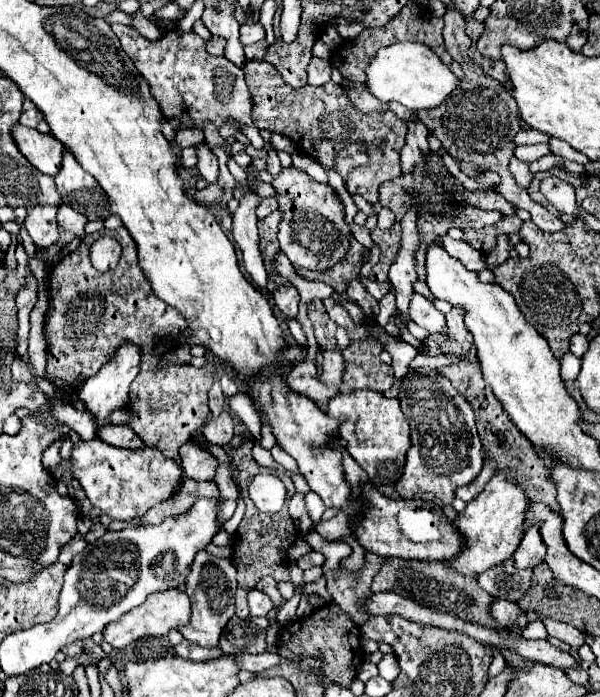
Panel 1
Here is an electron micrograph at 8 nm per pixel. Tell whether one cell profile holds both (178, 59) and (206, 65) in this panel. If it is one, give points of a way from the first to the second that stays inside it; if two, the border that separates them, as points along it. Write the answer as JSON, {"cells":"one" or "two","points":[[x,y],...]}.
{"cells":"one","points":[[194,70]]}

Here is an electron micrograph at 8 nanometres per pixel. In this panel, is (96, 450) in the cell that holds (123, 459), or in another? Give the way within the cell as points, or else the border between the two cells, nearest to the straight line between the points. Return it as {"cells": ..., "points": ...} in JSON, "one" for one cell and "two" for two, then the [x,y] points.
{"cells":"one","points":[[110,453]]}

